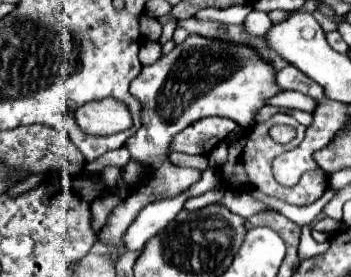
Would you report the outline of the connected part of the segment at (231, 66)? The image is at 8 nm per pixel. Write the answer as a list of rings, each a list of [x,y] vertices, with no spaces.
[[[190,34],[180,46],[162,56],[158,62],[144,66],[130,84],[130,94],[140,104],[144,104],[142,126],[132,138],[126,140],[126,148],[130,150],[132,160],[146,168],[146,174],[138,184],[130,188],[128,196],[112,210],[106,224],[98,232],[100,240],[106,246],[114,248],[114,252],[108,252],[108,256],[118,260],[128,252],[124,246],[124,232],[144,206],[174,198],[200,180],[200,170],[174,166],[168,158],[172,138],[178,132],[200,118],[218,114],[232,118],[242,128],[248,128],[252,126],[254,112],[262,106],[262,102],[278,92],[280,88],[274,82],[272,66],[260,60],[254,50],[222,40],[202,38],[196,34]]]

